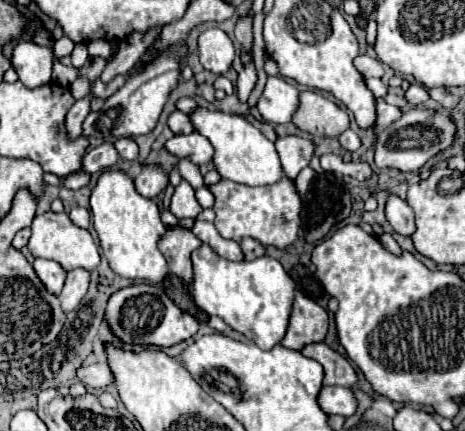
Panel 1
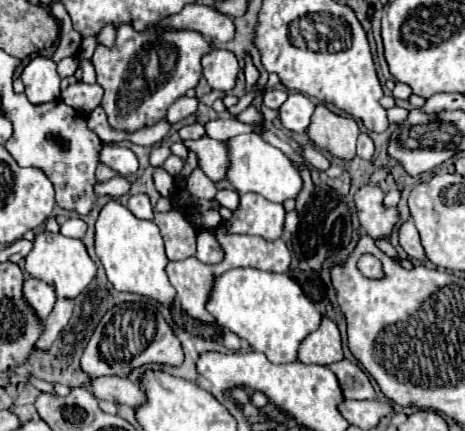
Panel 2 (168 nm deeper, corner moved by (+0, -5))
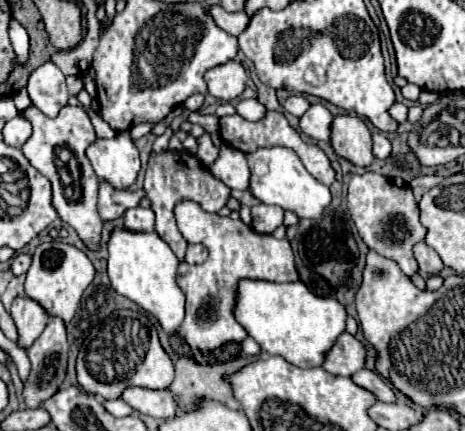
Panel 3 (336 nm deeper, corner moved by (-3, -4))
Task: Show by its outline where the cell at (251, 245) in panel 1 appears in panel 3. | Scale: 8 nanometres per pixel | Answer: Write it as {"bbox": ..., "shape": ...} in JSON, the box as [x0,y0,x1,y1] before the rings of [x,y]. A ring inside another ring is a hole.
{"bbox":[176,202,298,352],"shape":[[[180,202],[176,206],[176,222],[182,236],[188,242],[200,242],[208,248],[208,260],[204,264],[178,266],[176,284],[186,294],[186,316],[180,326],[180,334],[190,348],[206,352],[214,350],[230,340],[242,342],[246,330],[234,320],[232,308],[236,300],[236,284],[240,278],[270,280],[270,282],[296,282],[298,272],[294,266],[294,254],[288,240],[278,240],[272,234],[256,234],[242,220],[222,218],[218,214],[204,212],[196,202]],[[230,226],[230,230],[226,230]],[[222,232],[222,234],[220,234]],[[230,232],[242,232],[242,236],[226,236]]]}

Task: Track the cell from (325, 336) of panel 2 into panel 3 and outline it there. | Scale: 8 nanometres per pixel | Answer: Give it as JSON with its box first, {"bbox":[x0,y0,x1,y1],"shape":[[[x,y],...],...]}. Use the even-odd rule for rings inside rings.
{"bbox":[322,332,364,376],"shape":[[[342,332],[336,338],[336,344],[324,356],[322,368],[330,374],[352,376],[360,368],[364,368],[364,346],[352,334]]]}

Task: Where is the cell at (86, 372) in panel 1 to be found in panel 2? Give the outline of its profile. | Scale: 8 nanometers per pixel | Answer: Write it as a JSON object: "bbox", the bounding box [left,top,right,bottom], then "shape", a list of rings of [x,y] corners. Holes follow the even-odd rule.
{"bbox":[91,377,145,409],"shape":[[[99,377],[97,381],[91,381],[93,395],[97,399],[111,401],[115,405],[129,405],[133,409],[141,407],[145,403],[145,391],[123,377]]]}

